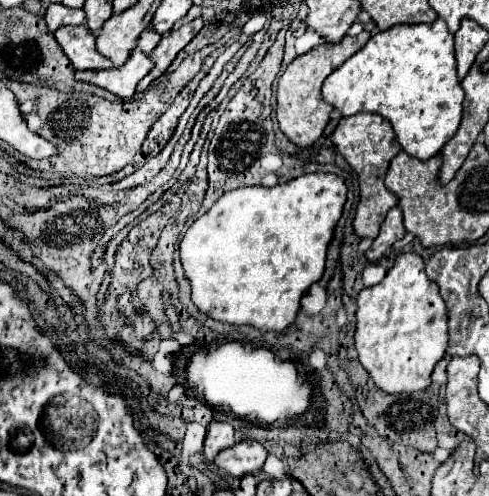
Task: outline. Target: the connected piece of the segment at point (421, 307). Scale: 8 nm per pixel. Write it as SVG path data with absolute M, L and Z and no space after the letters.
M401 253L385 279L359 293L355 347L361 365L385 393L415 393L431 385L431 373L447 351L447 307L417 253Z

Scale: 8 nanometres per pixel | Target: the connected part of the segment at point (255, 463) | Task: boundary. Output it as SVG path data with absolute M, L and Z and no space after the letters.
M245 439L229 449L223 449L223 453L219 453L219 457L215 457L213 463L219 469L227 469L233 477L243 477L247 473L259 471L265 459L267 459L265 447L253 439Z

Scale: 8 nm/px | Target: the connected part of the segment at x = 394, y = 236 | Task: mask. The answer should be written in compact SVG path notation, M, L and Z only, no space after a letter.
M393 207L389 213L387 213L387 219L383 221L381 225L381 231L377 235L377 239L373 241L373 245L367 249L365 257L371 261L371 263L377 263L387 249L393 247L395 241L403 239L405 235L405 227L403 227L403 213L399 207Z

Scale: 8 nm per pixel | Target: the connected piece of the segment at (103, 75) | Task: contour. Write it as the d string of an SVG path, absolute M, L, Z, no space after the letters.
M135 49L123 67L113 67L113 69L103 69L103 71L78 70L75 73L75 79L87 82L87 79L93 77L91 83L123 99L129 99L133 97L137 83L151 71L151 67L153 67L151 57L145 55L141 49Z

